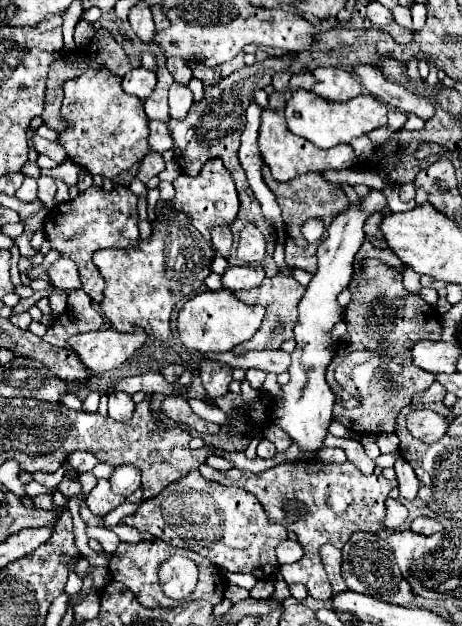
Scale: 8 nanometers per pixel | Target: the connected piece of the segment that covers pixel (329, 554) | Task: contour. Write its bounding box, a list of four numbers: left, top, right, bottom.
[319,544,347,594]

